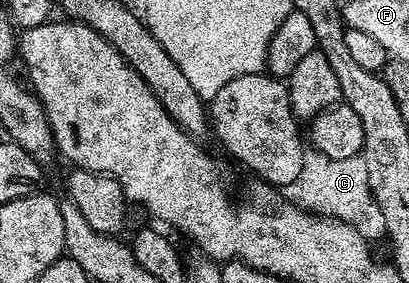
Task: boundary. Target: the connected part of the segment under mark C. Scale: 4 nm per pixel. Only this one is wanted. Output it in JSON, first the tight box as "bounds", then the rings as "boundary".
{"bounds":[282,150,386,243],"boundary":[[[306,150],[302,170],[294,182],[282,188],[282,196],[290,205],[320,216],[338,218],[354,227],[366,241],[376,243],[385,237],[386,223],[383,213],[375,203],[367,180],[367,163],[362,154],[346,159],[331,159],[321,152]]]}

